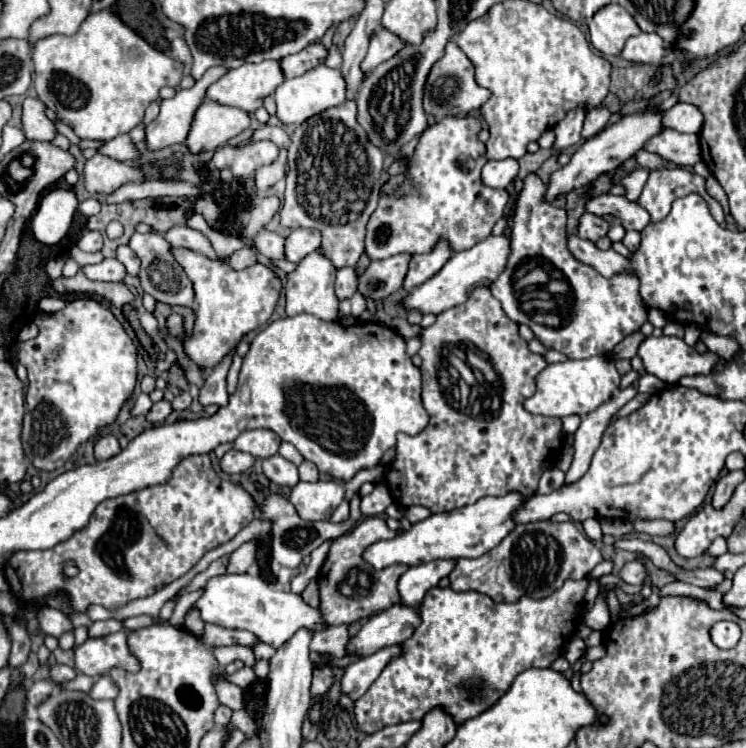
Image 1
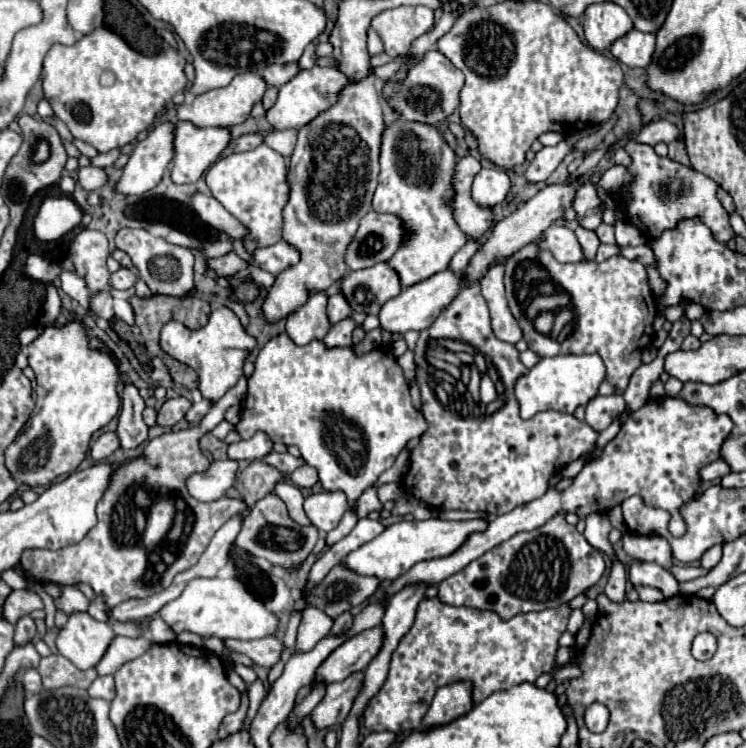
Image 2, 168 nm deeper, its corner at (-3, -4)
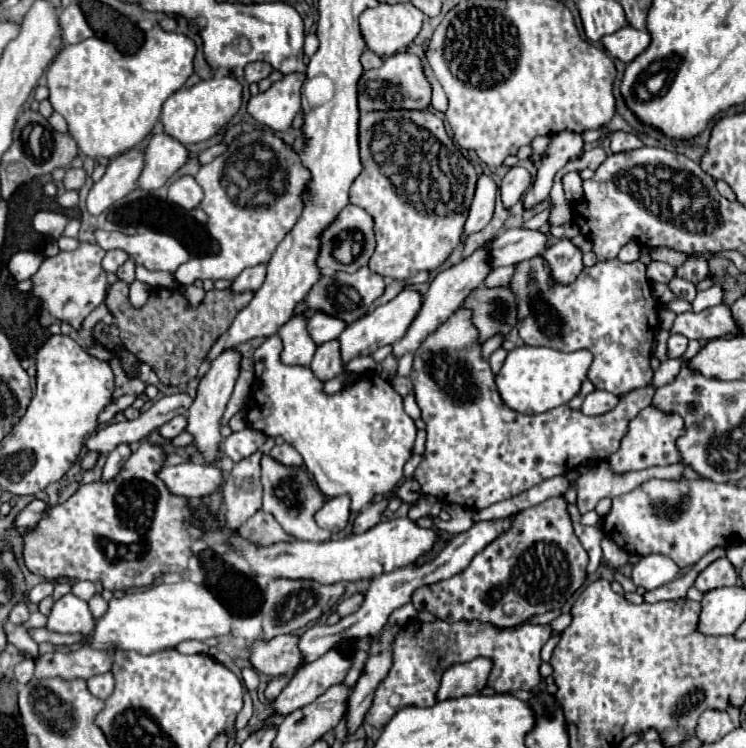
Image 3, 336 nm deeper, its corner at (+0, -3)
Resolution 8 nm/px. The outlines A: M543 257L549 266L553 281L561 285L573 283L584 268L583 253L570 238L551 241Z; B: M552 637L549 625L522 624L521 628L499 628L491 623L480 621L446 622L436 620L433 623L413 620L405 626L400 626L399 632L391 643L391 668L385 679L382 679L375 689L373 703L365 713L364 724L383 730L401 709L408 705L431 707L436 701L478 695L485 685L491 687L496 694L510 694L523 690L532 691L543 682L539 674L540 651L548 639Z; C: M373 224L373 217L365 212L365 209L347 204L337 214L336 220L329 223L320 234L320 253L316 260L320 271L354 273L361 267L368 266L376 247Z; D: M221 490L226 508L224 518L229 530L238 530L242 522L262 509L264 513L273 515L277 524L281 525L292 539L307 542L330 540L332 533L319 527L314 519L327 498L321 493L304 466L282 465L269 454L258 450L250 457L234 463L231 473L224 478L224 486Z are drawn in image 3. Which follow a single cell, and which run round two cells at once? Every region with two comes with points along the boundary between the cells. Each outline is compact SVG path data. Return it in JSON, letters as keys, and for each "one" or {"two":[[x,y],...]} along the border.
{"A":"one","B":{"two":[[487,684],[492,662],[486,656],[456,662],[441,674],[435,695],[438,699]]},"C":"one","D":{"two":[[264,454],[259,462],[261,508]]}}

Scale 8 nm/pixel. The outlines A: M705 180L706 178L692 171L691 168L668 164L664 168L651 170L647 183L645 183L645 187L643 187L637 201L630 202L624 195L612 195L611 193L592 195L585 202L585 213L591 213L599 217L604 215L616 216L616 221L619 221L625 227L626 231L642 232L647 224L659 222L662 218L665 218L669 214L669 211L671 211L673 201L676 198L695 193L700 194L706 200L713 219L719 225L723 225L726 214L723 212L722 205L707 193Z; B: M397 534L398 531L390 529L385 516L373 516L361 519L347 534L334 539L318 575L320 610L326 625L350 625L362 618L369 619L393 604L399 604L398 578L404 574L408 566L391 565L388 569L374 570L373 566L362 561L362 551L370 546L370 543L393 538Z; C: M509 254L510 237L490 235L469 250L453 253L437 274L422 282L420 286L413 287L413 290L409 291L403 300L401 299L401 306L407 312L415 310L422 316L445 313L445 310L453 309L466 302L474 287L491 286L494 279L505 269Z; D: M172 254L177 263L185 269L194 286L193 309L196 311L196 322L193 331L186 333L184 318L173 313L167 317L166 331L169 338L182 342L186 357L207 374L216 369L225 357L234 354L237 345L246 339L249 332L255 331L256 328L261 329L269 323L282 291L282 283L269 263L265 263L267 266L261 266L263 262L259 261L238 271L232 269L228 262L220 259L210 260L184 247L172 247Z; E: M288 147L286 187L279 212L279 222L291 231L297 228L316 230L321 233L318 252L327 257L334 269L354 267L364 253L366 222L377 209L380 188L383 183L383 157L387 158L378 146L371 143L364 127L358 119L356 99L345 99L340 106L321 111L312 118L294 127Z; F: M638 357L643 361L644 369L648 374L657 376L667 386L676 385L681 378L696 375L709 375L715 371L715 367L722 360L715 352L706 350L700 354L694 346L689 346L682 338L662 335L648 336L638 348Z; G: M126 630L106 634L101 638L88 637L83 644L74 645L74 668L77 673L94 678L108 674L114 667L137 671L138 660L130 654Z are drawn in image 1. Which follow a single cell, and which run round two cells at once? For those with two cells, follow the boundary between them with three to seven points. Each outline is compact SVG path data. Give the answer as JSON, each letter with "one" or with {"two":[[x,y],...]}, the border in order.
{"A":{"two":[[637,201],[648,214],[650,222]]},"B":"one","C":"one","D":"one","E":"one","F":"one","G":"one"}

